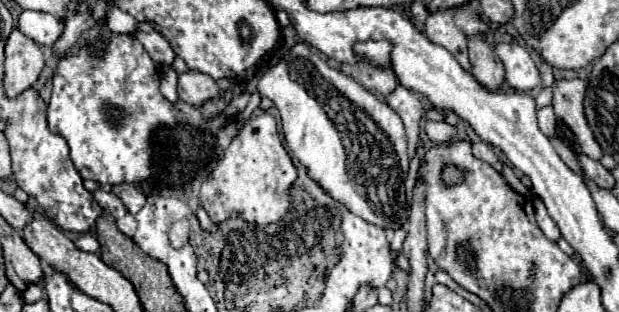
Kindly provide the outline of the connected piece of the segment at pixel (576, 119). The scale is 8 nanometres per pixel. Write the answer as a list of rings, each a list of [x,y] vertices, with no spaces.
[[[584,79],[554,81],[552,107],[556,117],[560,117],[574,131],[578,143],[582,145],[582,153],[598,161],[602,157],[602,151],[588,127],[588,121],[584,119],[584,87]]]

